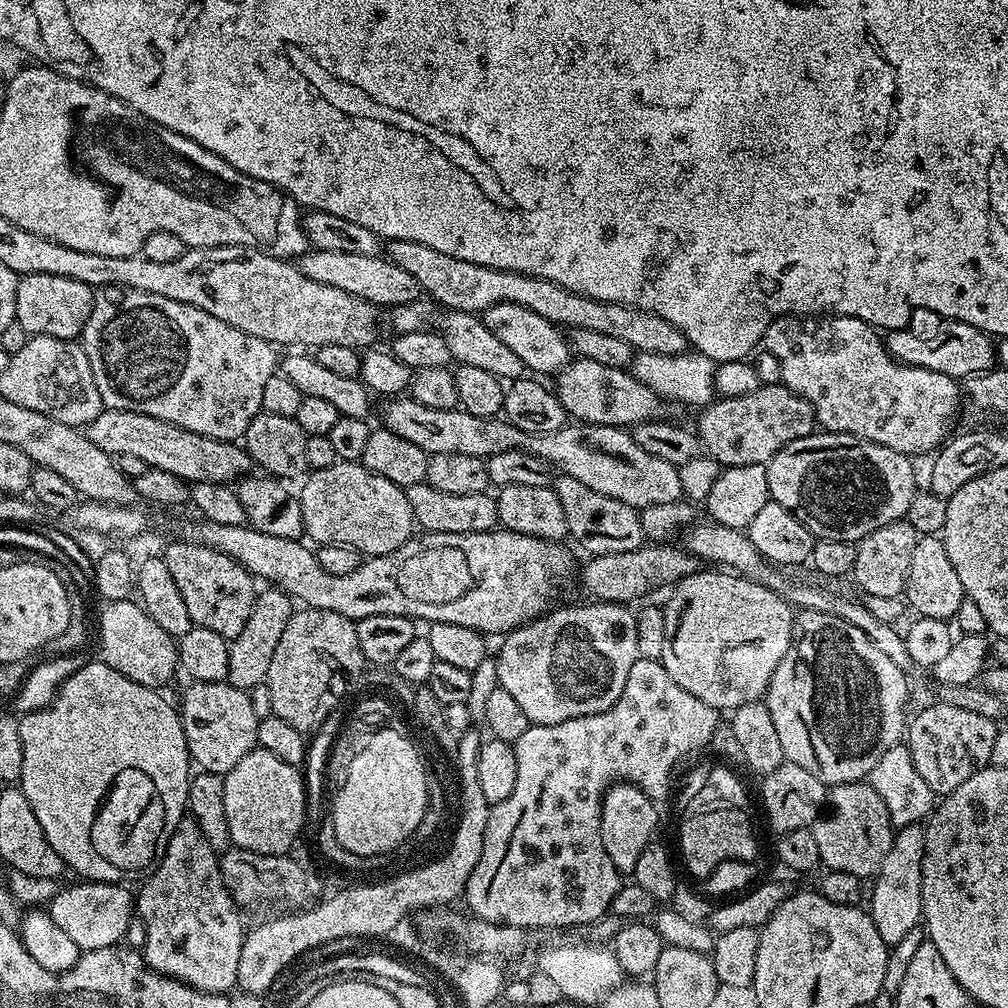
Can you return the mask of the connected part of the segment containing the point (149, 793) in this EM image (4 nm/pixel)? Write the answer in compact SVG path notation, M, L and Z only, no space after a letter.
M86 662L72 676L66 678L60 685L59 693L51 704L36 712L26 713L19 717L22 730L22 774L18 781L19 788L26 794L30 801L30 807L42 825L46 833L46 839L50 846L58 850L65 865L77 872L77 877L88 882L101 884L115 884L117 882L129 882L135 876L143 877L151 873L164 857L166 846L170 842L170 834L178 826L180 820L185 819L188 806L188 781L190 779L190 757L186 746L186 734L180 721L179 711L172 708L160 697L161 693L154 688L147 688L130 678L126 674L118 674L109 664L103 662Z

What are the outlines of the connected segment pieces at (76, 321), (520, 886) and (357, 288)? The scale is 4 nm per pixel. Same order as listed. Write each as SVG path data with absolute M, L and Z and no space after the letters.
M30 274L21 276L16 282L16 318L15 323L22 326L29 336L49 336L63 340L76 340L81 335L90 318L94 290L74 278L58 278L58 274Z
M639 659L630 666L630 674L626 677L626 686L622 686L622 694L614 706L602 710L598 714L590 714L582 718L570 718L566 722L557 724L534 724L529 726L526 734L514 742L516 757L518 758L518 778L514 781L514 791L506 802L498 802L491 805L486 822L486 838L482 842L482 858L478 858L478 866L474 866L474 874L470 874L468 885L464 887L463 903L468 903L467 911L477 920L505 924L511 928L572 928L575 924L591 926L597 920L604 919L606 913L612 907L614 894L618 894L622 883L622 873L606 858L606 850L602 846L602 830L600 819L602 818L602 802L608 789L617 782L627 782L636 788L641 788L646 795L654 802L661 802L668 796L668 787L672 784L672 771L676 768L679 760L695 754L699 748L708 748L710 738L714 730L721 727L721 713L717 709L706 706L702 698L694 698L694 694L682 690L670 674L666 674L666 666L659 660Z
M309 247L307 252L298 257L298 267L302 274L306 274L306 278L322 282L322 286L346 290L346 294L354 294L354 298L362 298L380 310L391 310L394 306L402 306L402 302L414 302L422 296L417 279L384 254L346 254Z

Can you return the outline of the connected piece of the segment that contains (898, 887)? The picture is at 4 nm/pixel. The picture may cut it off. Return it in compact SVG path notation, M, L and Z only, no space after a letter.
M911 824L899 829L892 837L890 851L882 858L882 866L876 871L870 884L870 915L882 942L889 946L902 942L902 937L910 934L922 920L922 854L924 853L924 828L920 824Z

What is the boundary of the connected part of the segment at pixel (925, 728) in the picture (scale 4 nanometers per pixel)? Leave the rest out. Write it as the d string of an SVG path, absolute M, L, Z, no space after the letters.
M935 703L907 721L906 743L918 775L937 797L943 798L958 790L970 774L989 767L990 749L994 747L998 724L990 718L982 718L982 714L961 710L959 706Z

